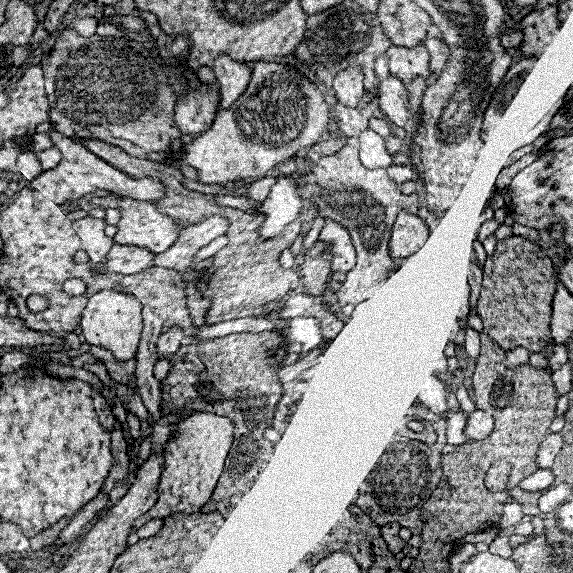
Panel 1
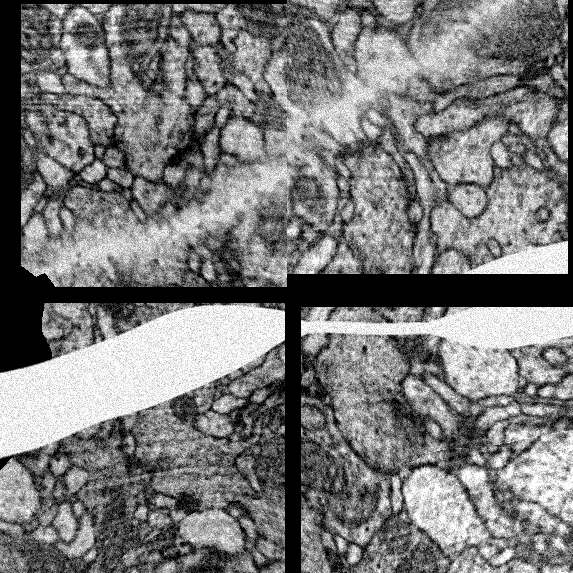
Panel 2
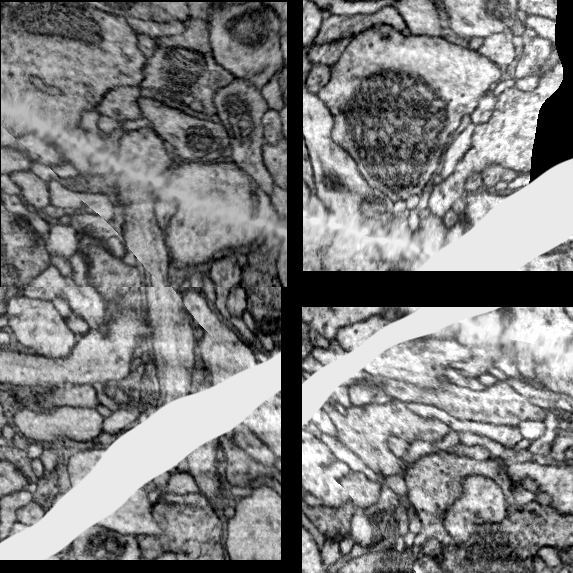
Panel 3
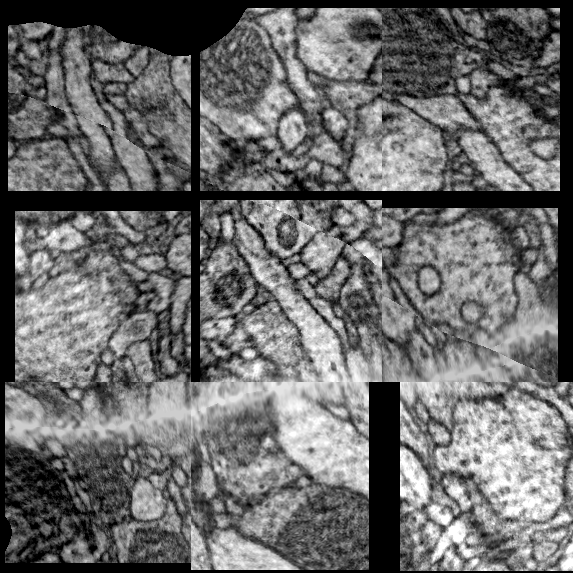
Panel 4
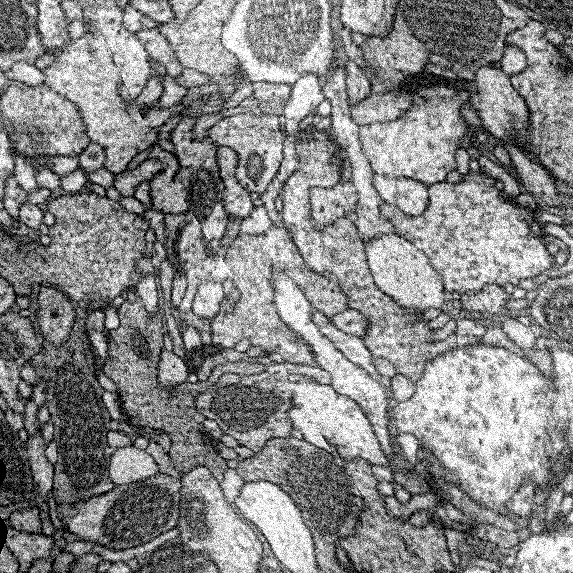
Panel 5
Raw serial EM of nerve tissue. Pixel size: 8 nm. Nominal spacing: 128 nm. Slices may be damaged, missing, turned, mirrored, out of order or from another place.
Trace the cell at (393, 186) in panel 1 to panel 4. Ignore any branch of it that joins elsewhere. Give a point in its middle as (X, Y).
(219, 292)

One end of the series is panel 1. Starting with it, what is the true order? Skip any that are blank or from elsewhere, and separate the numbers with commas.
1, 2, 5, 4, 3

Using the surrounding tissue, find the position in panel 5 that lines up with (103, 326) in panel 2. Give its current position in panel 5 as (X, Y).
(86, 311)

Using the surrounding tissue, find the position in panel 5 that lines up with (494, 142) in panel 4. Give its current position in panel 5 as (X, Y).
(520, 115)

